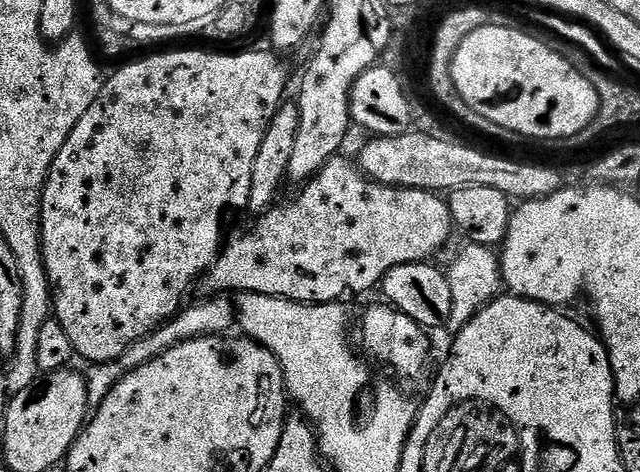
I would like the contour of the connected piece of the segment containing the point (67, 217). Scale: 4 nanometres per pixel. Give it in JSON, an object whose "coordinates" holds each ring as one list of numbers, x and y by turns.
{"coordinates":[[273,50,266,51,242,51,239,55,217,55,214,51,166,51,163,55,150,55,147,59,138,59,135,63,126,63,114,76,107,78,100,89,100,97,92,101,88,108,88,113,80,117,80,122,76,124,76,129,68,133,68,141,64,141,64,149,56,153,56,161,52,161,52,169,46,175,46,184,42,190,42,256,46,272,50,278,50,290,52,292,52,315,60,325,64,325,64,333,68,333,72,341,72,349,79,360,87,359,87,364,107,363,116,361,130,346,136,341,140,341,144,336,151,335,155,329,161,327,168,319,174,318,184,306,186,294,190,291,190,286,198,278,205,276,209,272,211,265,217,260,224,246,224,235,222,239,222,218,226,211,238,211,249,208,250,194,252,193,252,165,256,165,256,153,260,153,260,145,264,141,264,133,268,133,268,125,276,117,279,107,284,102,282,94,286,91,286,67,281,63,279,56]]}

